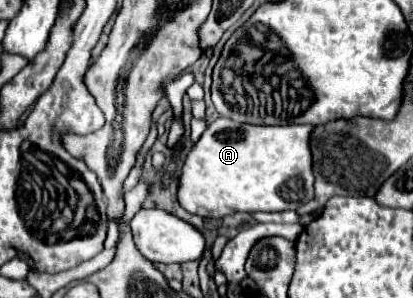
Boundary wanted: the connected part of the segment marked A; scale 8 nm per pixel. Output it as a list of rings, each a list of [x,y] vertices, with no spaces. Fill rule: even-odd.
[[[217,118],[207,126],[183,164],[179,178],[181,206],[199,216],[297,210],[313,198],[311,132],[313,126],[309,124],[251,126]]]

